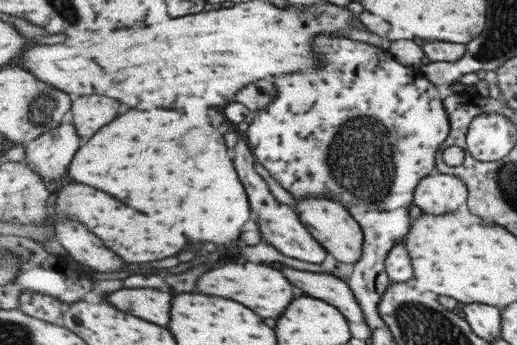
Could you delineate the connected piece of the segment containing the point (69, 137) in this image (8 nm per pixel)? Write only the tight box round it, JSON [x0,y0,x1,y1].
[25,119,82,182]

